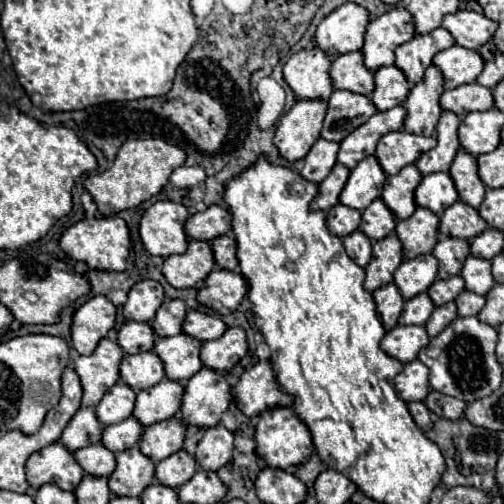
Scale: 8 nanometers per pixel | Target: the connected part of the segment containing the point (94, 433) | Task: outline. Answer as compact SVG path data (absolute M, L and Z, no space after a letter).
M80 407L60 439L64 439L64 445L70 451L78 451L86 445L98 443L102 439L102 433L104 433L104 425L98 421L96 411L88 407Z

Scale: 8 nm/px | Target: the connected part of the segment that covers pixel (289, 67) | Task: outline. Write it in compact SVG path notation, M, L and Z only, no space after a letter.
M320 47L302 49L288 59L288 63L284 65L284 79L296 93L296 99L328 99L330 97L330 93L334 91L332 77L330 77L330 63L332 63L330 57Z

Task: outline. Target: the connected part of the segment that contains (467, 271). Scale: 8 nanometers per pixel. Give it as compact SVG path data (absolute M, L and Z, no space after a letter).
M468 255L468 259L464 261L464 267L462 267L462 279L466 283L466 289L486 295L490 291L490 287L494 285L490 261Z

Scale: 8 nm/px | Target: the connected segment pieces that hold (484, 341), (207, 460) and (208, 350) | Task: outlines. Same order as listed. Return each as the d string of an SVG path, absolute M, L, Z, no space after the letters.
M456 317L430 345L420 351L418 359L430 369L432 389L458 397L466 403L488 397L502 385L502 367L496 359L498 331L478 317Z
M218 423L216 427L206 429L194 457L202 469L218 471L222 465L230 461L232 451L234 451L234 433Z
M230 327L220 339L206 341L202 345L202 363L210 369L228 373L248 353L246 331L242 327Z

